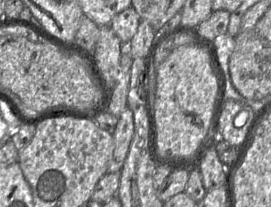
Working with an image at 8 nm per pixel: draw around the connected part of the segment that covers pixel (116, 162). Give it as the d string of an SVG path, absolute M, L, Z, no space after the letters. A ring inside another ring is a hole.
M127 107L118 118L113 132L113 150L107 171L121 172L134 135L133 112Z

